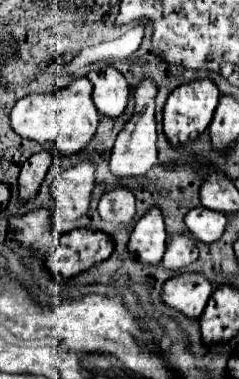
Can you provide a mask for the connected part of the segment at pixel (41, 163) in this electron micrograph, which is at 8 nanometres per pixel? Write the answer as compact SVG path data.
M50 151L36 153L22 165L20 179L18 179L20 203L28 203L30 199L36 197L36 193L40 189L40 183L42 183L50 165L52 165L52 153Z

